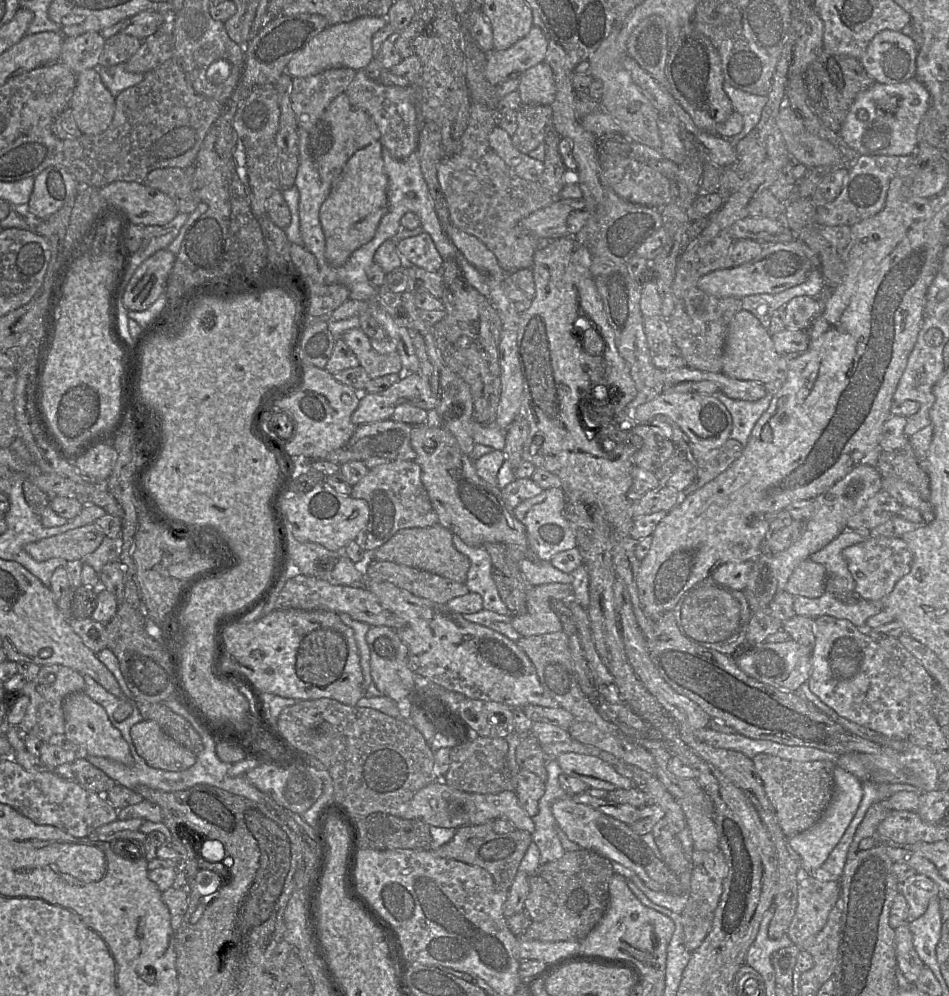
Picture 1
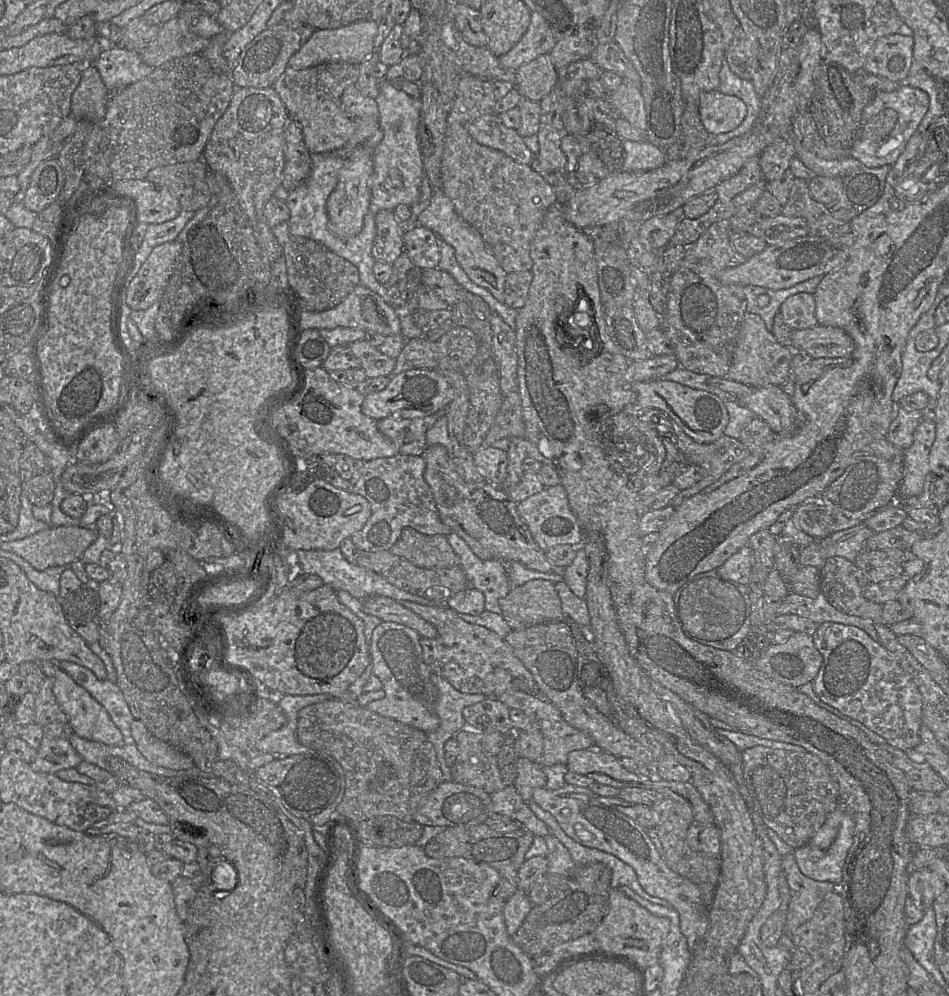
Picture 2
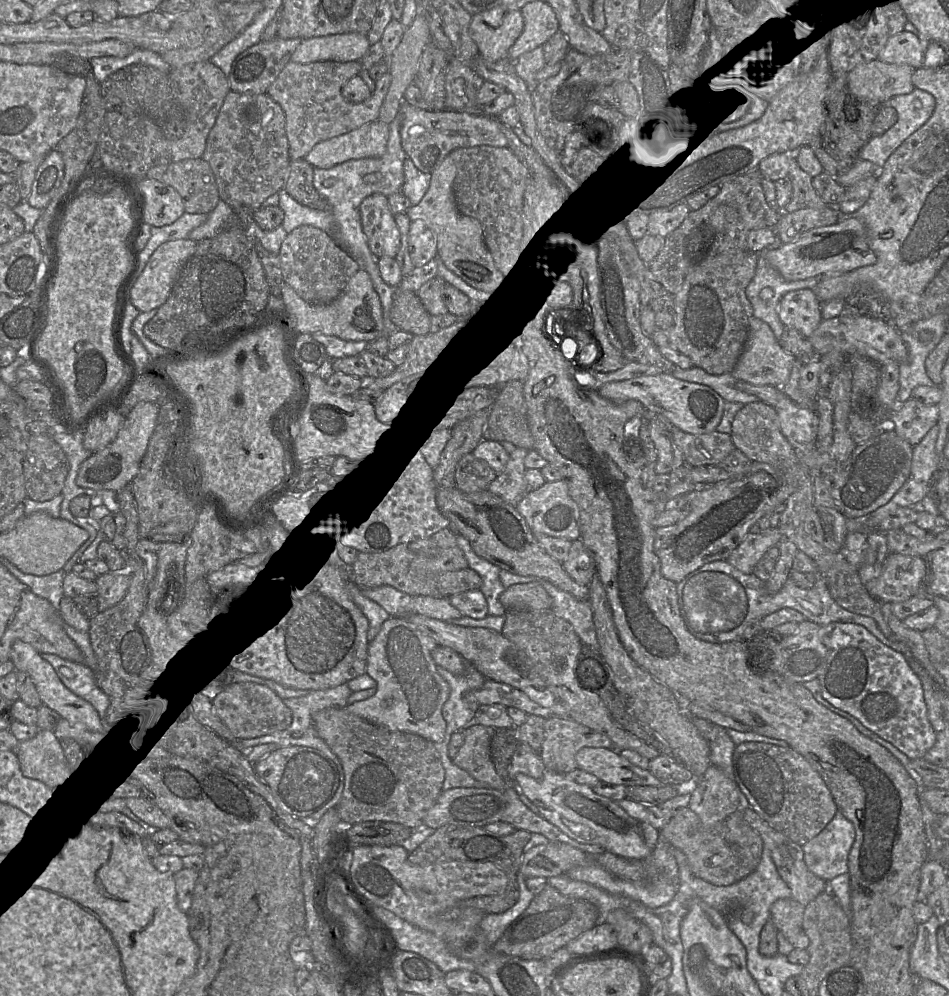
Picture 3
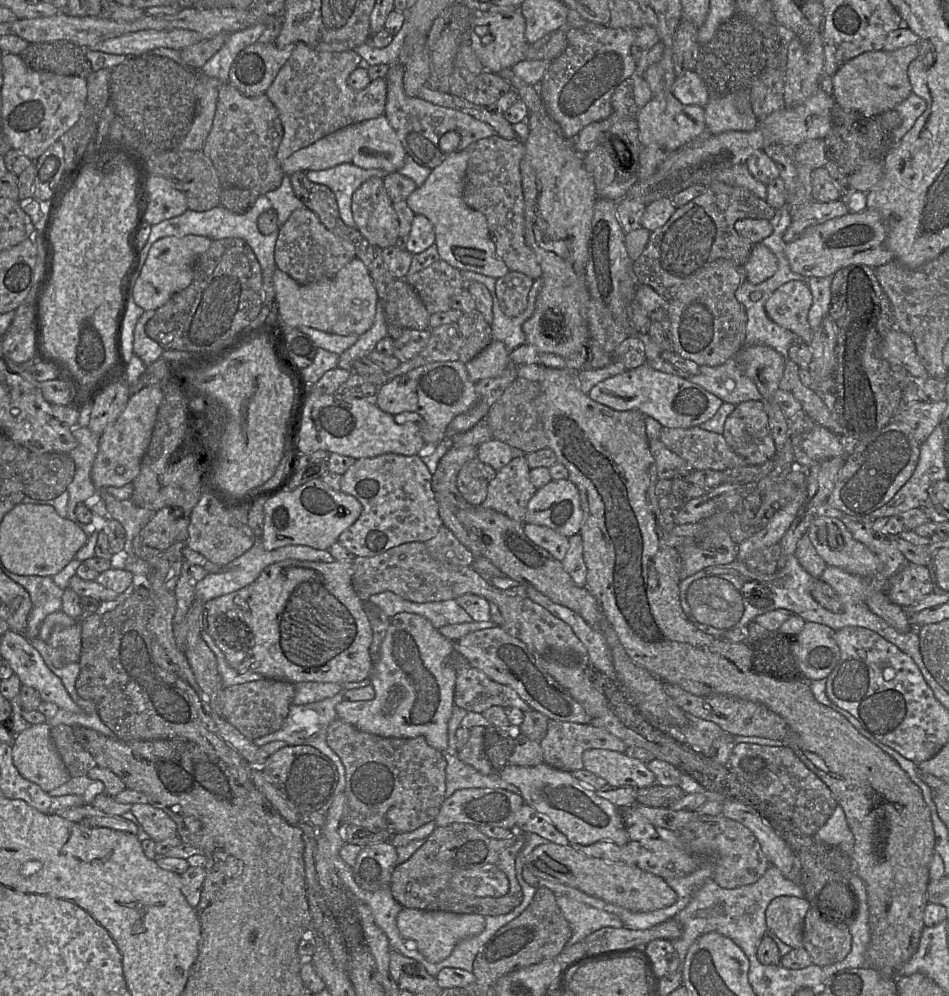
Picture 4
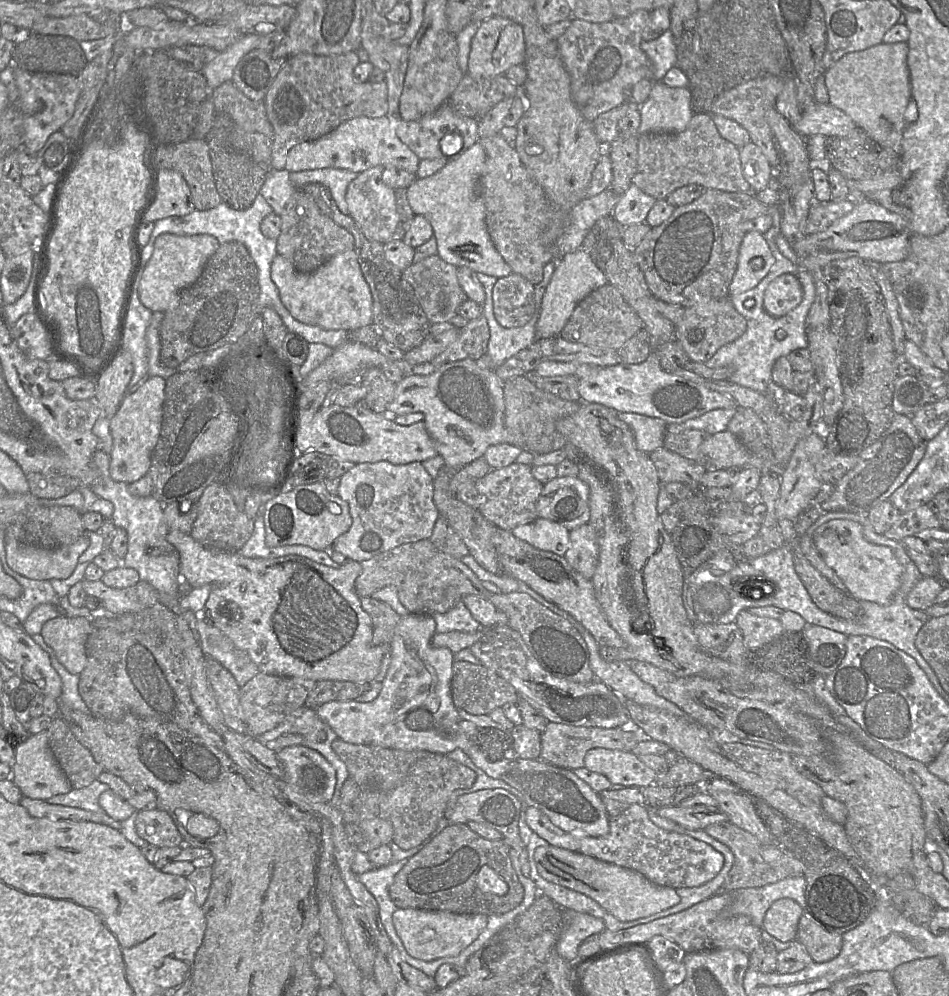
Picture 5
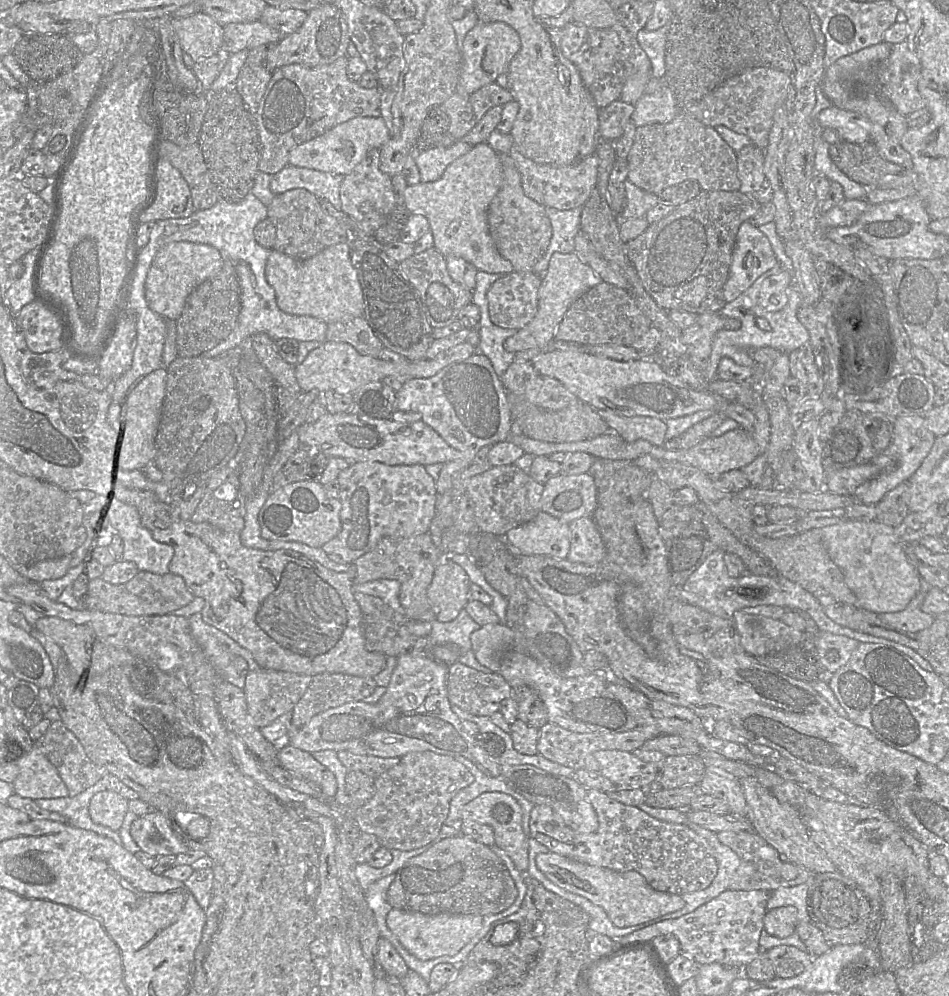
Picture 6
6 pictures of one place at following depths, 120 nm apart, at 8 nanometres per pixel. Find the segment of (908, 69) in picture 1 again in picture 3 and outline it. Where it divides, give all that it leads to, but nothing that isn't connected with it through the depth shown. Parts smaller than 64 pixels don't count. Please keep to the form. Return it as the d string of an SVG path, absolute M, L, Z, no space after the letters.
M902 31L884 43L877 60L897 65L909 65L914 69L923 66L927 43L921 42L913 32Z

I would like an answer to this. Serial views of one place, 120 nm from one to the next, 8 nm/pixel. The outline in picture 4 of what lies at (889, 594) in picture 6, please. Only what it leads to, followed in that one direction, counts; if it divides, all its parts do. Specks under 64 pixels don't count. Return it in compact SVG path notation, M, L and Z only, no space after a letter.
M816 516L806 533L827 565L861 577L873 576L881 568L878 556L855 540L846 525L837 518Z

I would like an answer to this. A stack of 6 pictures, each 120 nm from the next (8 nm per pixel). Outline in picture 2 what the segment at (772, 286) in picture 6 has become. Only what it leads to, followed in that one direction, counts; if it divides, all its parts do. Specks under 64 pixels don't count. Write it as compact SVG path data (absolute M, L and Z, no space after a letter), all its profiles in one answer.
M801 292L788 297L779 312L792 330L807 329L818 324L815 299L810 293Z

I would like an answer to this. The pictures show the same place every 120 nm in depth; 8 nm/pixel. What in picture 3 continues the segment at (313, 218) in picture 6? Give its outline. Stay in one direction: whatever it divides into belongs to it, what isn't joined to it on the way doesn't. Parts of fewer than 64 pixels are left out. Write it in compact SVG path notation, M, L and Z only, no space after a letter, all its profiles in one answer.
M301 225L287 234L279 252L283 280L310 304L329 304L360 269L357 261L325 231Z

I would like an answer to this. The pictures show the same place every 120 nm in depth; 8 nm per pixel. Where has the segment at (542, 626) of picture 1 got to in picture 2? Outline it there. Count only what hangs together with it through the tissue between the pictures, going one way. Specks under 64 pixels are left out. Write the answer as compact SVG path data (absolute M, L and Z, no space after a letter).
M530 580L499 599L501 615L512 630L567 620L554 584L546 580Z

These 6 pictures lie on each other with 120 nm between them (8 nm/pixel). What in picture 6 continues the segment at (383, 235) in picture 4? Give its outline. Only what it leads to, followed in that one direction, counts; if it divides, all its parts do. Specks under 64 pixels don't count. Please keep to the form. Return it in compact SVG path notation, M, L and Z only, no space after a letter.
M371 149L366 157L347 175L340 186L342 211L350 216L362 230L373 236L396 206L392 178L380 170L380 150Z

